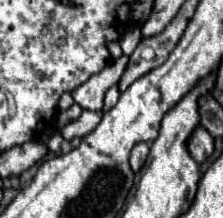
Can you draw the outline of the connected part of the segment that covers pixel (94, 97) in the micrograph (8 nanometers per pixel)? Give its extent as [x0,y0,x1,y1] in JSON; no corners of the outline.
[71,56,129,110]

